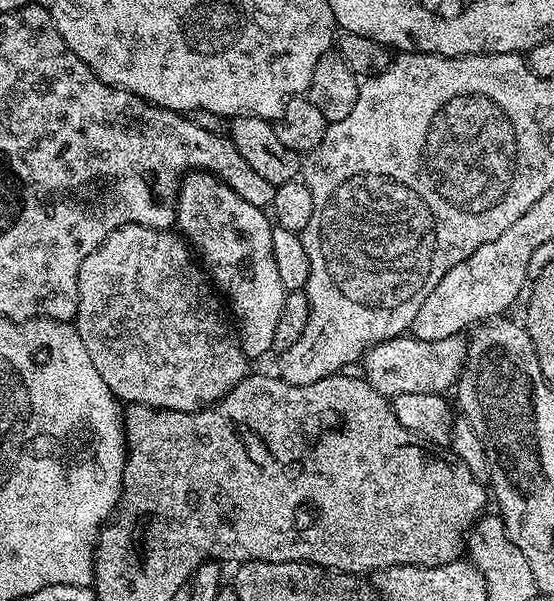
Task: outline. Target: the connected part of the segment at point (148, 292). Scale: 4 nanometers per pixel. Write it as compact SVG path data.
M134 223L110 233L107 241L103 241L103 245L99 245L99 249L95 249L95 253L90 253L83 261L83 265L79 265L79 309L75 326L79 337L83 337L83 345L87 345L87 353L91 353L91 365L95 365L95 369L99 369L99 377L103 377L103 381L107 381L107 385L118 399L126 404L142 403L148 407L158 407L168 411L201 411L213 403L218 403L240 379L245 378L247 360L241 351L241 344L227 318L226 308L223 306L214 284L207 278L202 264L198 262L191 250L190 244L180 234L172 235L173 233L169 229L160 231L154 227L144 227Z

